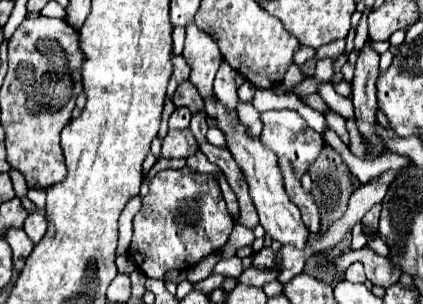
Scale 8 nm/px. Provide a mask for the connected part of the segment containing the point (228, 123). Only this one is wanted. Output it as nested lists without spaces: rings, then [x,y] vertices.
[[[204,98],[204,112],[208,118],[214,118],[218,130],[222,130],[222,134],[226,138],[226,150],[232,154],[234,162],[238,164],[238,168],[244,174],[244,180],[246,180],[248,190],[250,190],[250,198],[256,206],[260,224],[266,230],[266,234],[270,234],[272,240],[278,240],[280,244],[304,246],[304,242],[308,238],[308,228],[304,226],[304,222],[300,218],[298,206],[286,194],[276,154],[270,148],[266,148],[260,142],[260,138],[250,136],[248,128],[240,122],[236,110],[226,108],[218,98]]]

